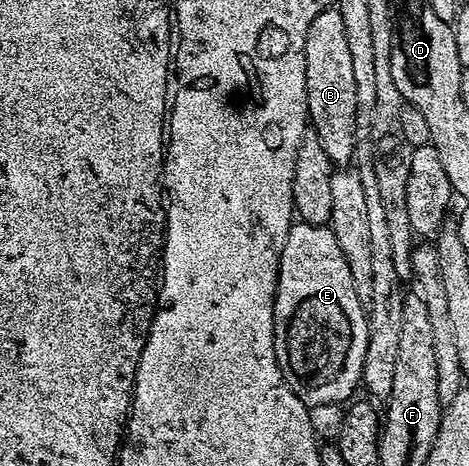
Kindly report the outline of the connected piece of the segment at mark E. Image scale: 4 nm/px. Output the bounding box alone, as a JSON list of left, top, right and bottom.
[274,224,369,406]

